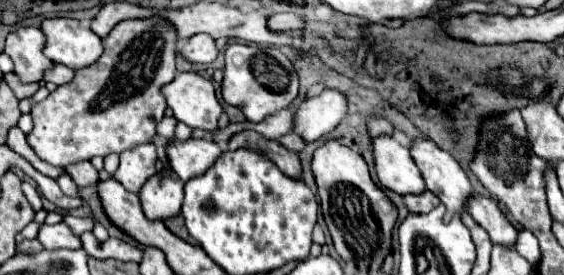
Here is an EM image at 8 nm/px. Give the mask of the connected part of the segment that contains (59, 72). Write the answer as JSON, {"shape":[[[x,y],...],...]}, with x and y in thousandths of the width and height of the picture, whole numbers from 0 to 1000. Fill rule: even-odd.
{"shape":[[[98,229],[90,244],[90,258],[83,258],[83,273],[76,273],[76,295],[94,295],[98,309],[112,309],[112,302],[119,302],[119,295],[129,287],[129,265],[133,265],[129,251],[112,244],[108,229]]]}

